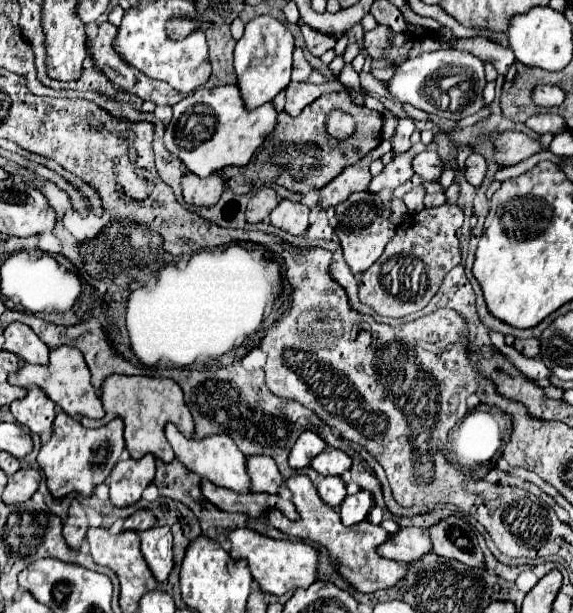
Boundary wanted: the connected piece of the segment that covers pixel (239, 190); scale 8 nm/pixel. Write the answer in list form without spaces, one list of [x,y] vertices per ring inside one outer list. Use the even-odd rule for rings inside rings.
[[[332,92],[332,94],[324,94],[318,100],[314,100],[298,116],[290,116],[286,112],[280,112],[274,132],[254,152],[250,164],[246,164],[242,168],[236,168],[236,166],[224,168],[222,176],[228,182],[230,190],[236,194],[246,194],[246,192],[258,190],[264,182],[276,182],[276,184],[282,184],[290,190],[306,194],[314,188],[326,186],[346,166],[354,164],[366,152],[376,148],[380,144],[380,140],[382,140],[382,114],[378,110],[368,110],[368,108],[356,106],[352,102],[350,94],[346,94],[346,92]],[[332,108],[350,112],[356,118],[358,118],[358,112],[362,112],[362,116],[366,120],[366,136],[364,136],[362,124],[358,120],[356,132],[350,138],[334,140],[326,132],[326,116],[332,112]],[[314,154],[318,154],[318,156],[314,156]]]

